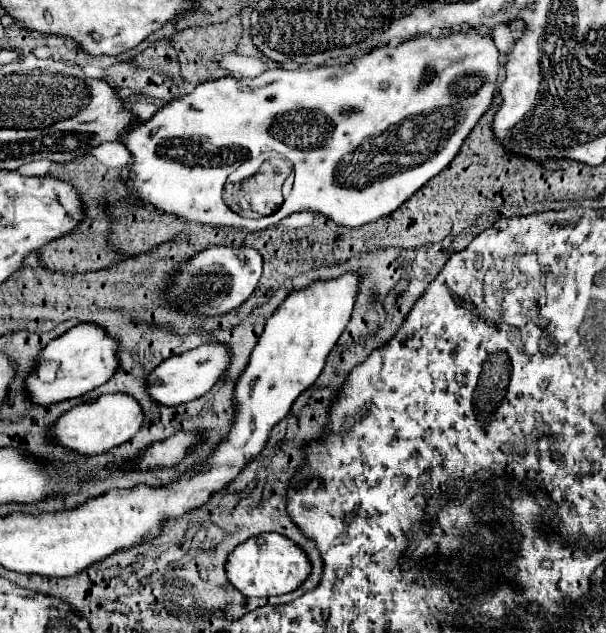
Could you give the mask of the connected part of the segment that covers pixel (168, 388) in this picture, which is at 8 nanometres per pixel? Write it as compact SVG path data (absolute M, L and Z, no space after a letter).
M208 343L200 345L198 349L186 351L182 355L170 357L164 363L160 363L156 369L148 375L148 393L150 399L160 405L182 405L192 399L202 397L212 389L212 385L224 375L228 369L228 347L222 343Z

